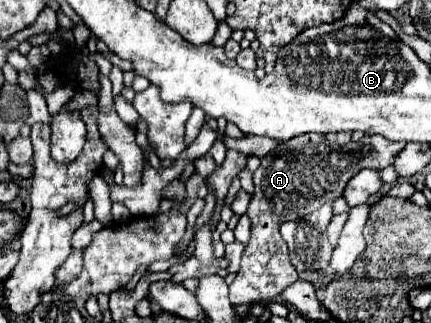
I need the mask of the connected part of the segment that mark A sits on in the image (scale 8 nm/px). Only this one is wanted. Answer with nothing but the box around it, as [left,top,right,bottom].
[230,133,406,305]

